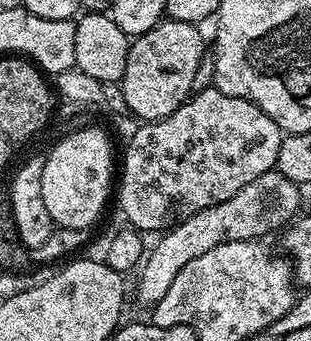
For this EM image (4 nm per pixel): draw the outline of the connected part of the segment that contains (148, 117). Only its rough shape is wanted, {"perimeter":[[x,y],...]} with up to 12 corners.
{"perimeter":[[192,21],[133,38],[121,89],[139,122],[192,94],[208,45]]}

